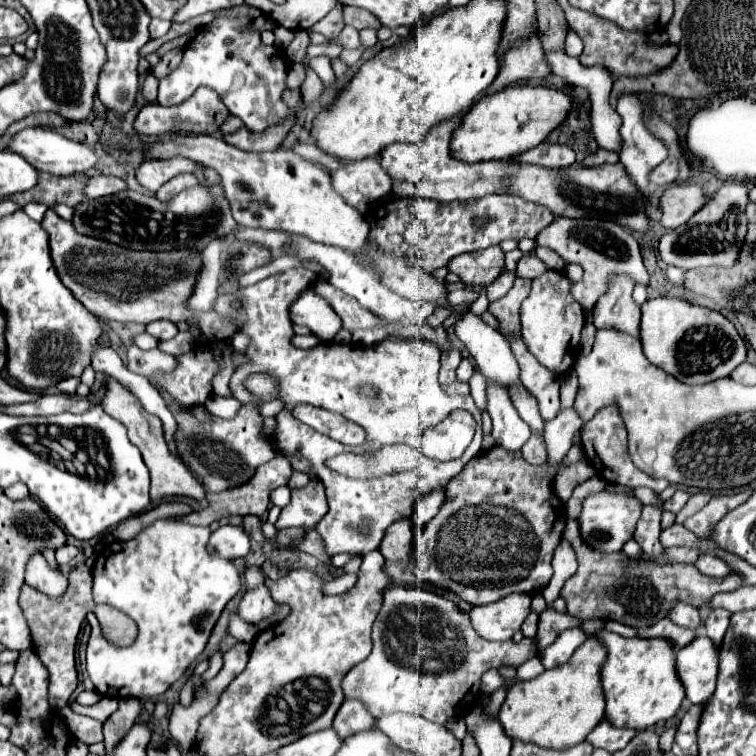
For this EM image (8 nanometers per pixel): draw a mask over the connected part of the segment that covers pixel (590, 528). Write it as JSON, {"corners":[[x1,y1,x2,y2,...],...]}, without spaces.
{"corners":[[600,491,600,493,588,495,586,501,582,501,582,511,578,515,580,535,596,551,602,551,602,553,622,551,622,545,634,535,636,521,640,519,640,511,642,511,642,501,626,493]]}

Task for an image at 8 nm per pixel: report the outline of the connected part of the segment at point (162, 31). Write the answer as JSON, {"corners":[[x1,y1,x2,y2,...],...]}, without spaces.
{"corners":[[152,19,152,21,150,21,150,39,158,39,158,37,166,35,168,29,170,29,170,21]]}

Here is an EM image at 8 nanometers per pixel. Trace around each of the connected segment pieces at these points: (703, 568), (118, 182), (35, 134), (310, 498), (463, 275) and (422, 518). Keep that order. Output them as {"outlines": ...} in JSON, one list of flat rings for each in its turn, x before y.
{"outlines":[[[704,555,696,561,696,567,700,569,700,573,710,575,710,577,726,577,730,573,734,573,734,569,720,557,714,555]],[[96,175,88,177,86,187,84,187,84,197,86,199,98,199,106,195,114,195,118,191,124,191,126,183,118,177,108,177,108,175]],[[28,127,28,129,16,133,12,137,12,141,6,145,6,149,12,153,20,153,20,157,30,161,32,167,36,167,38,171,46,171,46,173,62,175,62,177,82,173,82,171,94,167,98,161,98,157,94,155,94,151,90,147,76,143,76,141,70,141,64,135,60,135,48,127,46,129,44,127]],[[310,479,306,487,292,489,290,493,292,493,292,501,282,509,275,527,281,529,281,520,287,520,288,515,286,527,316,529,316,525,328,511,324,485,318,479]],[[494,245,480,253,464,253,448,263,448,269,466,285,488,287,504,271,504,251]],[[436,489,434,493,422,497,416,505,416,513,414,513,414,519,412,519,412,531,414,535,420,535,424,525,440,511,440,505,444,503,444,489]]]}

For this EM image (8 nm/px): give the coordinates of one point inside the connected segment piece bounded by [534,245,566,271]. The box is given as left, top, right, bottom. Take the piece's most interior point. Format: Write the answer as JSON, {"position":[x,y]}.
{"position":[553,261]}

